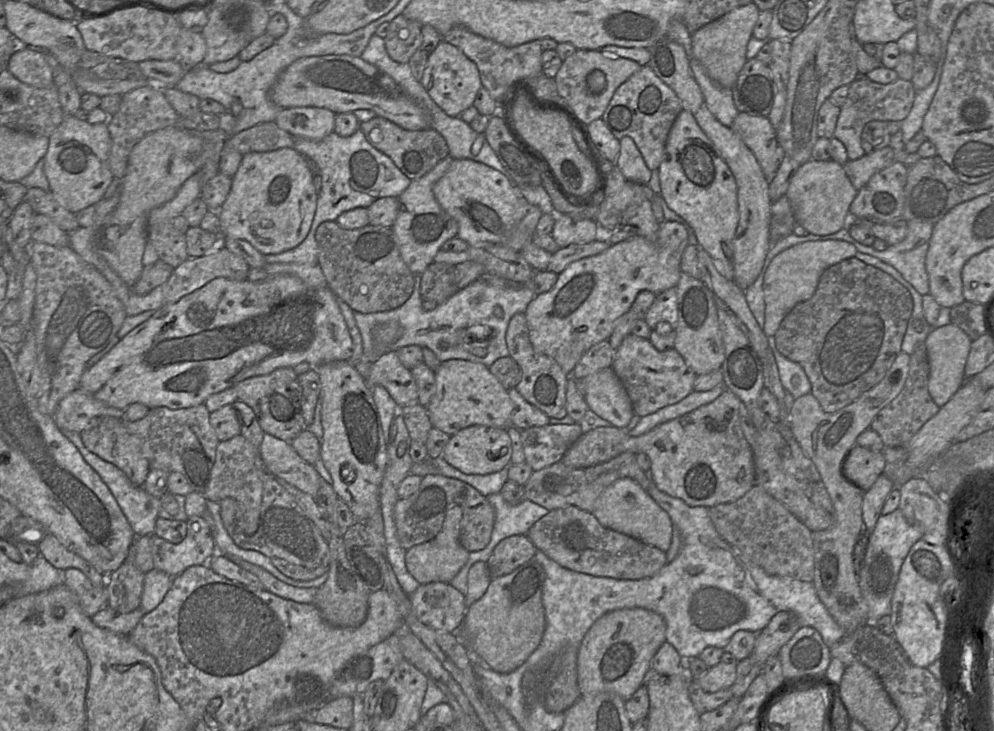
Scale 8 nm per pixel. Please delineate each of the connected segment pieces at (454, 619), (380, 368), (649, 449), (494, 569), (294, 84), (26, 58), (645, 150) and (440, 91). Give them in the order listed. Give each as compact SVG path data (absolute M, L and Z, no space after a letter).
M450 583L420 584L417 590L409 595L409 600L418 620L426 626L446 633L456 633L461 630L467 610L465 596Z
M389 351L372 363L365 381L370 388L383 386L399 408L419 404L415 380L400 362L397 351Z
M725 389L711 403L662 423L638 437L631 437L624 430L614 426L598 427L582 434L566 451L561 461L568 467L586 468L607 462L623 452L644 453L651 461L649 476L660 491L683 500L689 506L711 508L732 503L743 497L755 484L754 456L741 429L740 406L741 400Z
M512 535L501 540L486 562L491 579L511 573L532 559L536 546L527 535Z
M346 54L298 58L279 75L272 87L271 99L280 108L318 107L335 114L372 110L377 116L410 131L431 127L425 108L409 97L390 76L361 57Z
M26 48L15 52L8 62L8 70L21 82L36 87L48 88L54 86L53 69L46 59L45 51Z
M645 65L617 88L601 119L618 140L623 137L633 139L647 167L653 171L665 158L669 132L682 110L676 93L659 79L649 65Z
M443 40L428 54L420 84L432 101L450 117L459 116L473 106L476 95L482 88L477 65L459 48Z

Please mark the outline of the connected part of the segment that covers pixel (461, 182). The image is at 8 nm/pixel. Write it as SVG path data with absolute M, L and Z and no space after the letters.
M453 159L447 172L434 184L433 194L441 208L457 221L457 237L469 246L484 242L503 243L520 220L519 199L507 178L499 171L471 159Z

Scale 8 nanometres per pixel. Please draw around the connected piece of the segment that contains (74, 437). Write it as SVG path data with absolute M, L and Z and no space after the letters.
M61 430L62 434L79 450L84 460L99 474L107 485L118 505L126 516L135 535L145 536L155 534L155 526L160 509L160 501L155 501L151 495L146 492L143 486L133 484L126 474L115 465L106 462L97 455L90 452L84 446L80 434L75 431Z

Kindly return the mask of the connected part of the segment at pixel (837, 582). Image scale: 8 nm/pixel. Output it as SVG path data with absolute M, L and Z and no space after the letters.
M900 352L883 379L851 404L834 412L825 412L812 393L794 400L787 414L787 423L803 452L815 464L831 499L834 523L827 529L813 532L814 579L817 595L833 619L846 631L854 632L868 621L868 606L854 570L853 549L863 532L862 503L865 491L845 478L842 465L857 437L870 428L878 412L902 391L908 376L910 355Z

